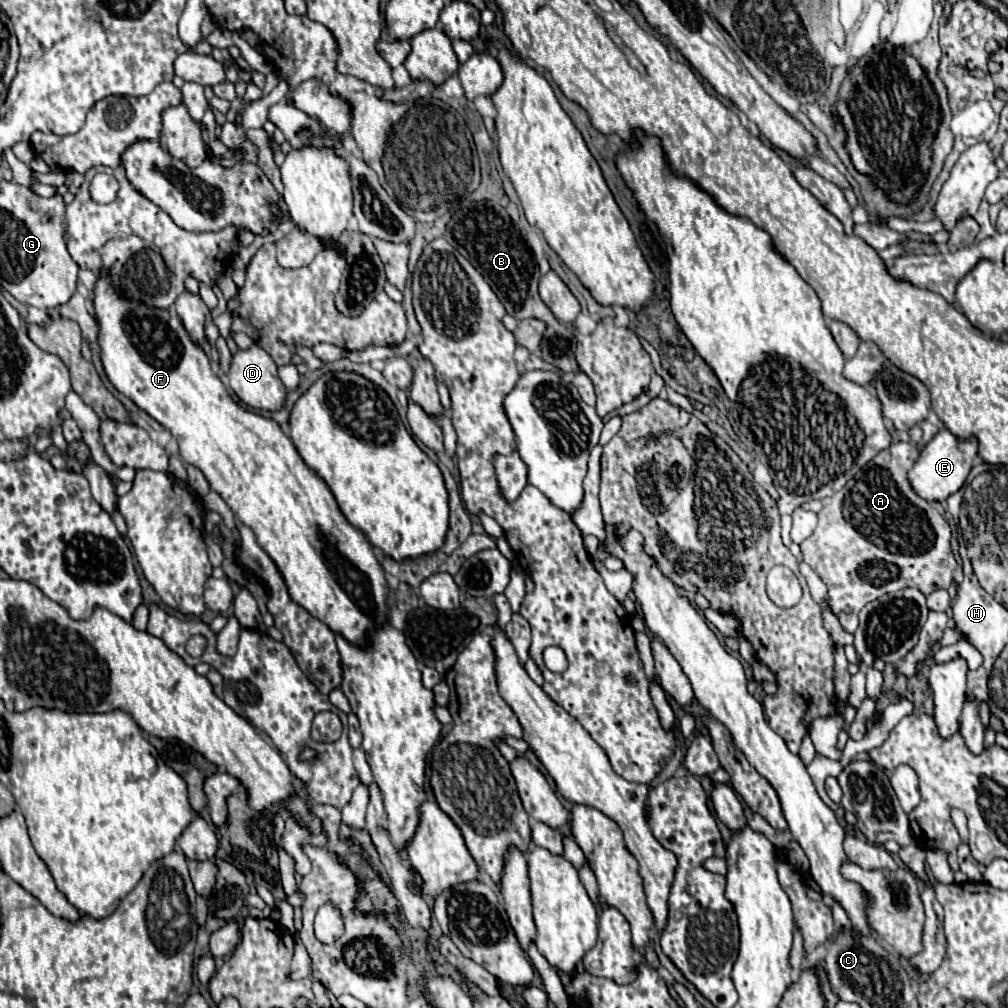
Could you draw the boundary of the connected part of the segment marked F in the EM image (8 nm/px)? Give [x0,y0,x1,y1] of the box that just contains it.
[94,268,388,644]

